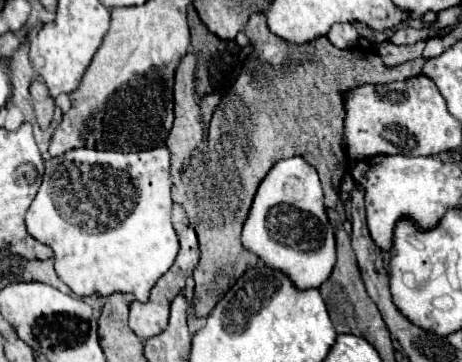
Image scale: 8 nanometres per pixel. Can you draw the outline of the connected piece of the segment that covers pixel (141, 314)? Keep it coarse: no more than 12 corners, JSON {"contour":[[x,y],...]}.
{"contour":[[173,203],[179,255],[149,301],[133,301],[129,327],[143,341],[159,335],[169,305],[199,261],[185,209]]}

